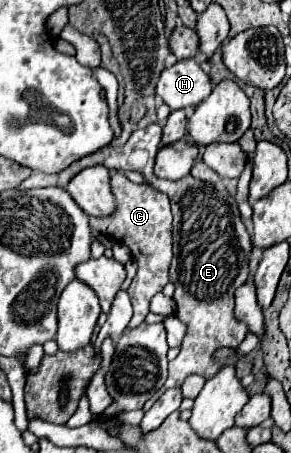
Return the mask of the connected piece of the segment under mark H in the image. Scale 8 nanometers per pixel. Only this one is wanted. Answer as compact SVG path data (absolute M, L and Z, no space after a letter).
M196 59L176 61L172 67L164 69L156 87L156 95L170 109L184 109L188 105L196 107L210 95L210 91L210 77Z

